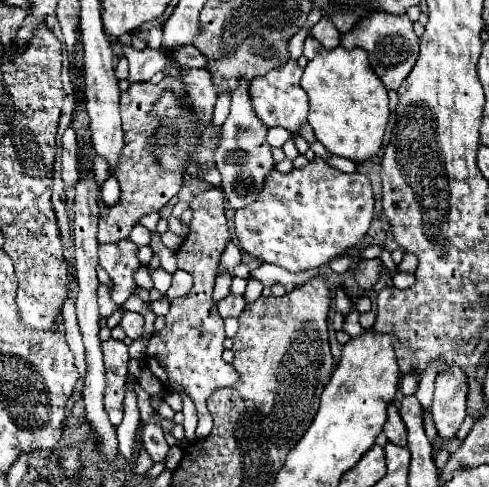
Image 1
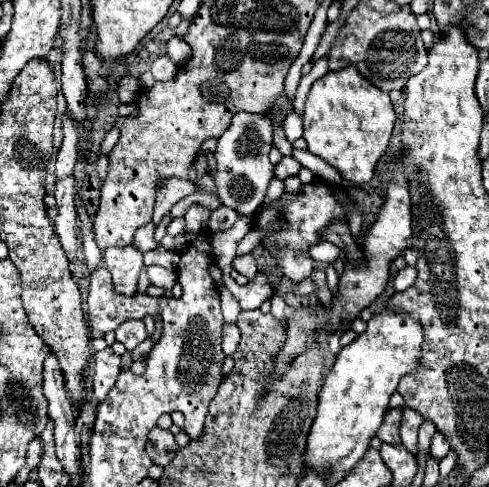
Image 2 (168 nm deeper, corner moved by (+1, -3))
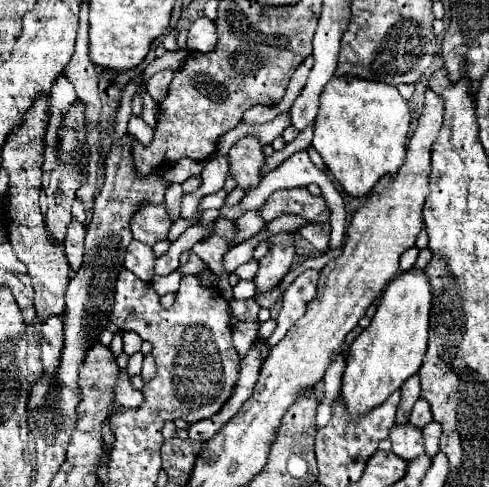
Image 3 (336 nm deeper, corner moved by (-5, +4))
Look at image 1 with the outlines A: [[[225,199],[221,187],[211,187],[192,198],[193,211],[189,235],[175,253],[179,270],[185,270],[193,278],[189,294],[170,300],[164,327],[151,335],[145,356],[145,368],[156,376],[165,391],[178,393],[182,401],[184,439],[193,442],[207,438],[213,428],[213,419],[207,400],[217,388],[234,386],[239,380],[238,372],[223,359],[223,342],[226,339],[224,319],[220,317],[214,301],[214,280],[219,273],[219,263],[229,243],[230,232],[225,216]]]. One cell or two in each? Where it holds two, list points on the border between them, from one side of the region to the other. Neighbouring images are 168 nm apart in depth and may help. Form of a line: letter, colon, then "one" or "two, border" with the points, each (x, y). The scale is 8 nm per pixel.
A: two, border (178, 393), (181, 391), (195, 408), (197, 426), (194, 435), (197, 438)

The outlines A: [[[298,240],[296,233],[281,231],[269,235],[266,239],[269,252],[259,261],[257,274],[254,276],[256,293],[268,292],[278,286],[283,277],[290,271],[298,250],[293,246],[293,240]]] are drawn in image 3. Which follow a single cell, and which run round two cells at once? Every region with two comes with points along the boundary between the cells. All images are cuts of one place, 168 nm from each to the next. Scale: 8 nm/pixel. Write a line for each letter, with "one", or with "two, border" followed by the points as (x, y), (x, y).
A: one

